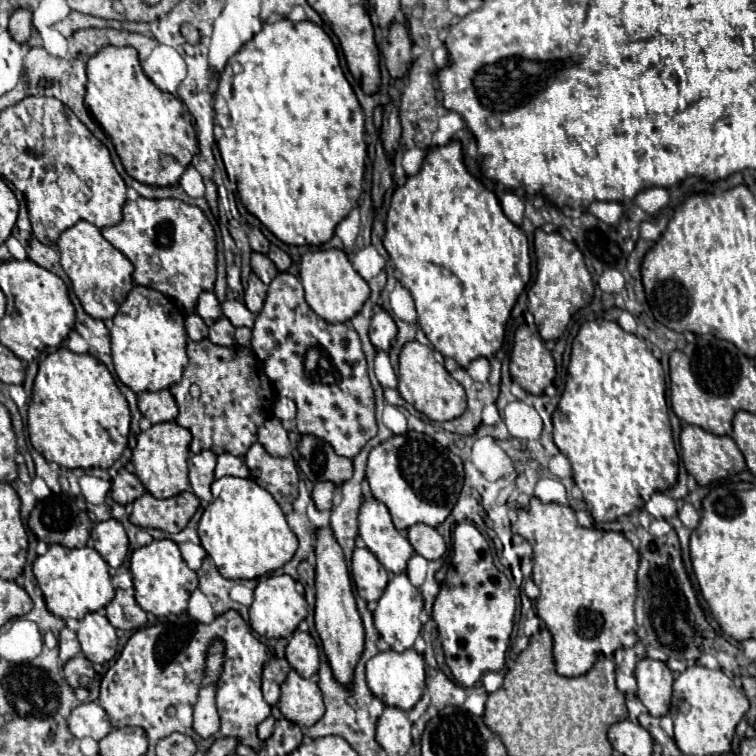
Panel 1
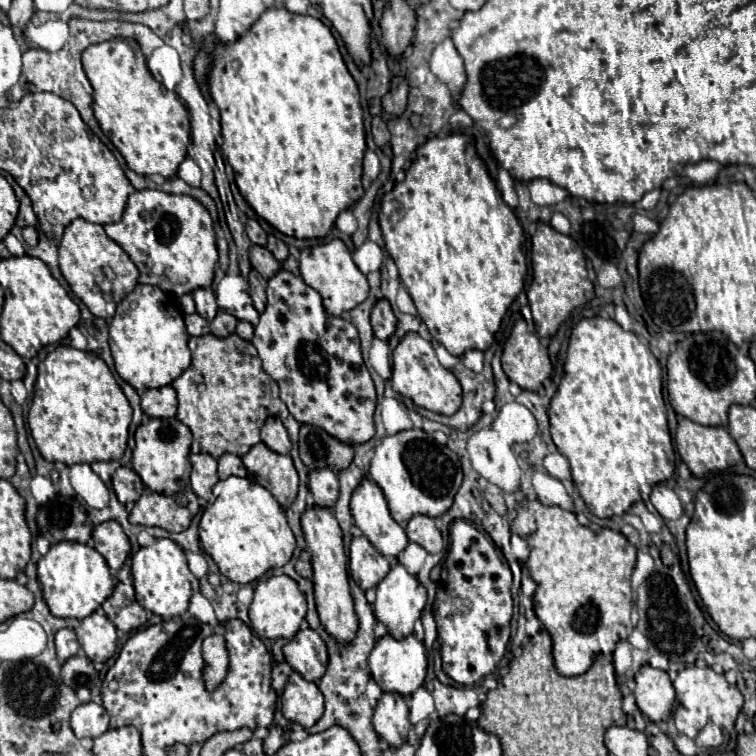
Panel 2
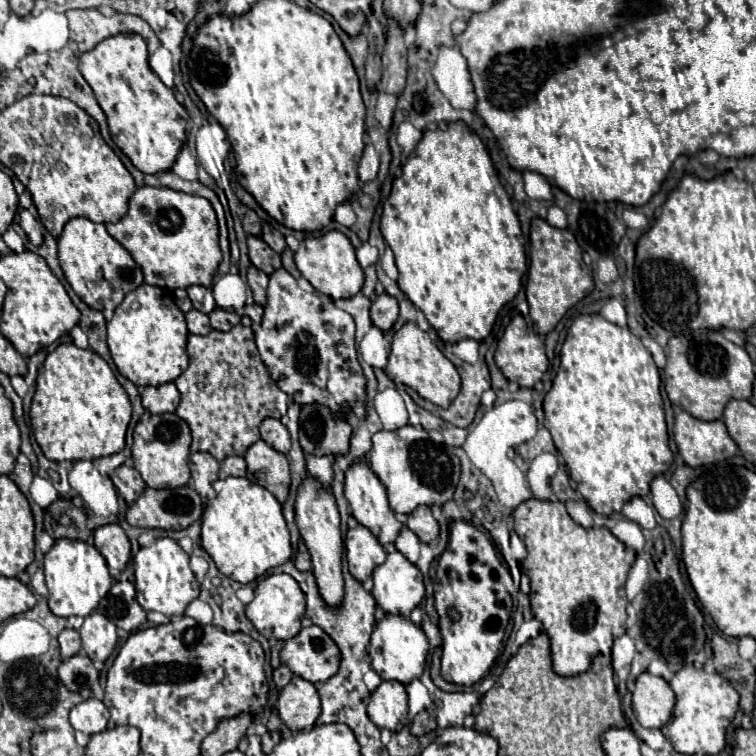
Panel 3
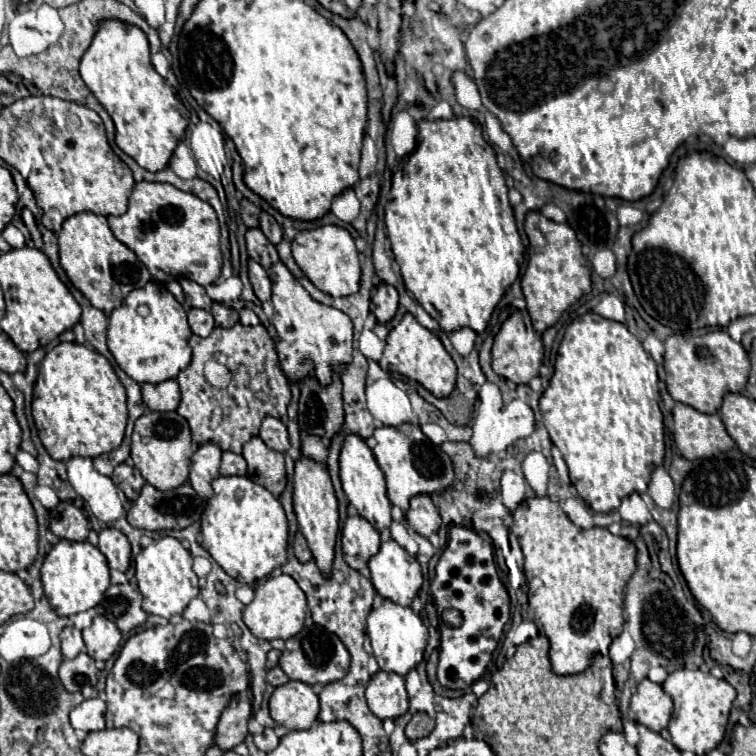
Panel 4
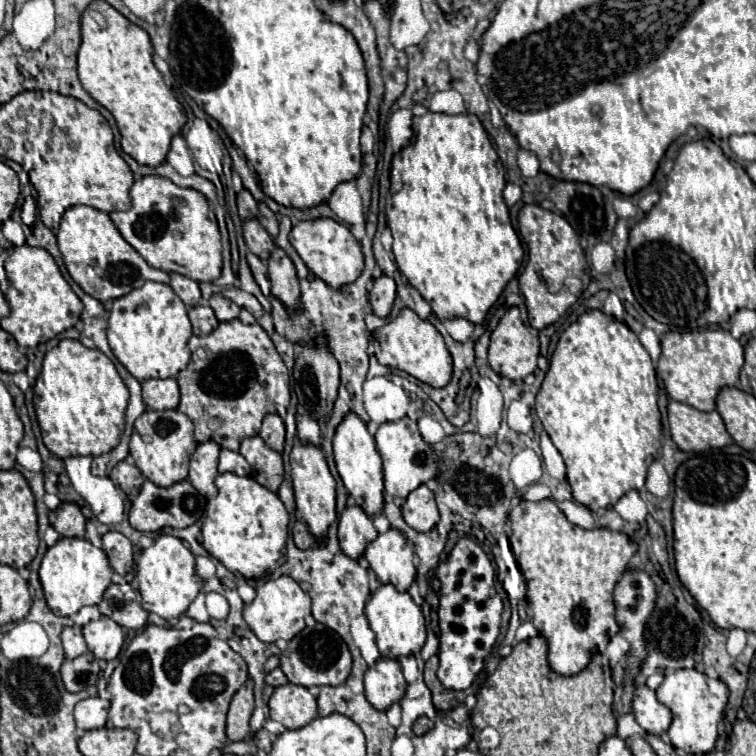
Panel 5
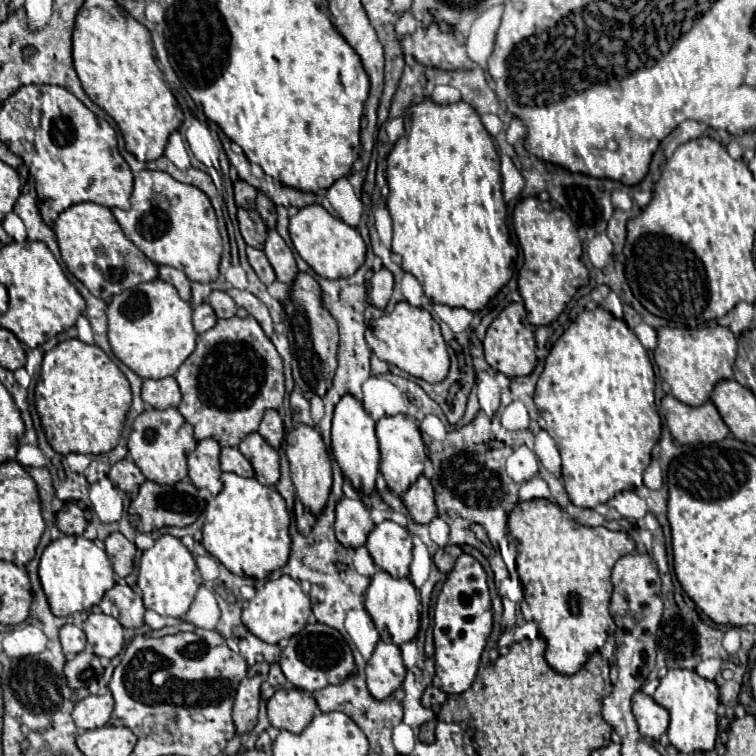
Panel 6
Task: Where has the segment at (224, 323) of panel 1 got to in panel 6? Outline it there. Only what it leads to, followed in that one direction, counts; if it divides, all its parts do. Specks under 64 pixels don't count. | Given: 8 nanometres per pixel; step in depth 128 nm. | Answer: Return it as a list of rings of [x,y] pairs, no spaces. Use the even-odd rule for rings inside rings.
[[[214,290],[210,294],[210,298],[208,298],[208,304],[214,308],[218,318],[234,318],[236,310],[238,310],[234,300],[226,292],[222,292],[222,290]]]

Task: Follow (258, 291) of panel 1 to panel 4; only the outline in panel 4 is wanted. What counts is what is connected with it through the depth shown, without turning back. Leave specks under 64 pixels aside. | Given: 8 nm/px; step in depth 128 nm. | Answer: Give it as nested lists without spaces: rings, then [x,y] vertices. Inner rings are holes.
[[[250,260],[248,262],[248,276],[250,276],[250,284],[254,288],[256,298],[260,302],[268,302],[270,300],[270,278],[268,278],[266,270],[258,262]]]

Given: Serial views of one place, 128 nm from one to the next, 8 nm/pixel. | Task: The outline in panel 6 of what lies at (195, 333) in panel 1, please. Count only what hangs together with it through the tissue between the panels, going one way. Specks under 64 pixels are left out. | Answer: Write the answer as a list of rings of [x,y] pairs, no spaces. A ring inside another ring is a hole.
[[[206,302],[194,308],[194,316],[192,316],[192,318],[194,318],[194,330],[196,330],[198,334],[210,330],[210,328],[218,322],[218,318],[216,318],[212,306],[206,304]]]

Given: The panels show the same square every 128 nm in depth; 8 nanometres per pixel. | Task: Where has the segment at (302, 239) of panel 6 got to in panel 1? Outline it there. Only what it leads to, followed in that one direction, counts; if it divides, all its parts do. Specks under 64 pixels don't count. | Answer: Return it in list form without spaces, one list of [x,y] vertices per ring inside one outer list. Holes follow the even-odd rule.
[[[334,248],[320,252],[306,252],[300,262],[300,280],[306,292],[308,306],[328,324],[348,322],[352,316],[356,316],[356,312],[360,312],[360,308],[370,296],[366,280],[352,268],[346,254]]]

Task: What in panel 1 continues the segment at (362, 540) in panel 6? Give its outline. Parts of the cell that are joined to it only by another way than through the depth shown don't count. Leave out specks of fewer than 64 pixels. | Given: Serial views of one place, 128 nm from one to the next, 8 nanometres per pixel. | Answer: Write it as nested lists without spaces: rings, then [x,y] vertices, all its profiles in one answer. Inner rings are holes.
[[[356,548],[352,556],[352,580],[360,598],[376,602],[388,584],[388,572],[368,548]]]

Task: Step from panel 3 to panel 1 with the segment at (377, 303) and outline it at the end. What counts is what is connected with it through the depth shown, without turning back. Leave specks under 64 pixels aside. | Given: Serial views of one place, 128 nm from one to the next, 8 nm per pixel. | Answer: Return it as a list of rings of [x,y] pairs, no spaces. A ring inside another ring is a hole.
[[[384,310],[376,312],[372,316],[372,326],[370,326],[370,340],[374,344],[376,350],[380,352],[388,352],[390,350],[390,342],[394,340],[396,336],[396,324],[392,320],[392,316]]]

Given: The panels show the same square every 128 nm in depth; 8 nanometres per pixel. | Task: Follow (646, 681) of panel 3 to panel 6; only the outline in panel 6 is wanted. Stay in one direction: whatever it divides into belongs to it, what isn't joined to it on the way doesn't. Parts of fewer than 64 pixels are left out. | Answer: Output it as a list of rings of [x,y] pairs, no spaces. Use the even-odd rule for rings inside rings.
[[[636,692],[632,696],[632,712],[638,720],[638,728],[640,728],[642,736],[652,738],[656,742],[666,732],[670,714],[666,708],[656,704],[652,696],[648,696],[644,692]]]

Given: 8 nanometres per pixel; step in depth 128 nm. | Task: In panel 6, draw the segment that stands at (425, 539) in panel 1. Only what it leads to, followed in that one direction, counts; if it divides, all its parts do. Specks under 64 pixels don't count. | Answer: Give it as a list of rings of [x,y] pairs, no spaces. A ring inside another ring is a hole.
[[[420,476],[416,484],[412,484],[412,488],[402,494],[402,502],[416,524],[430,524],[430,520],[436,518],[434,490],[424,476]]]

